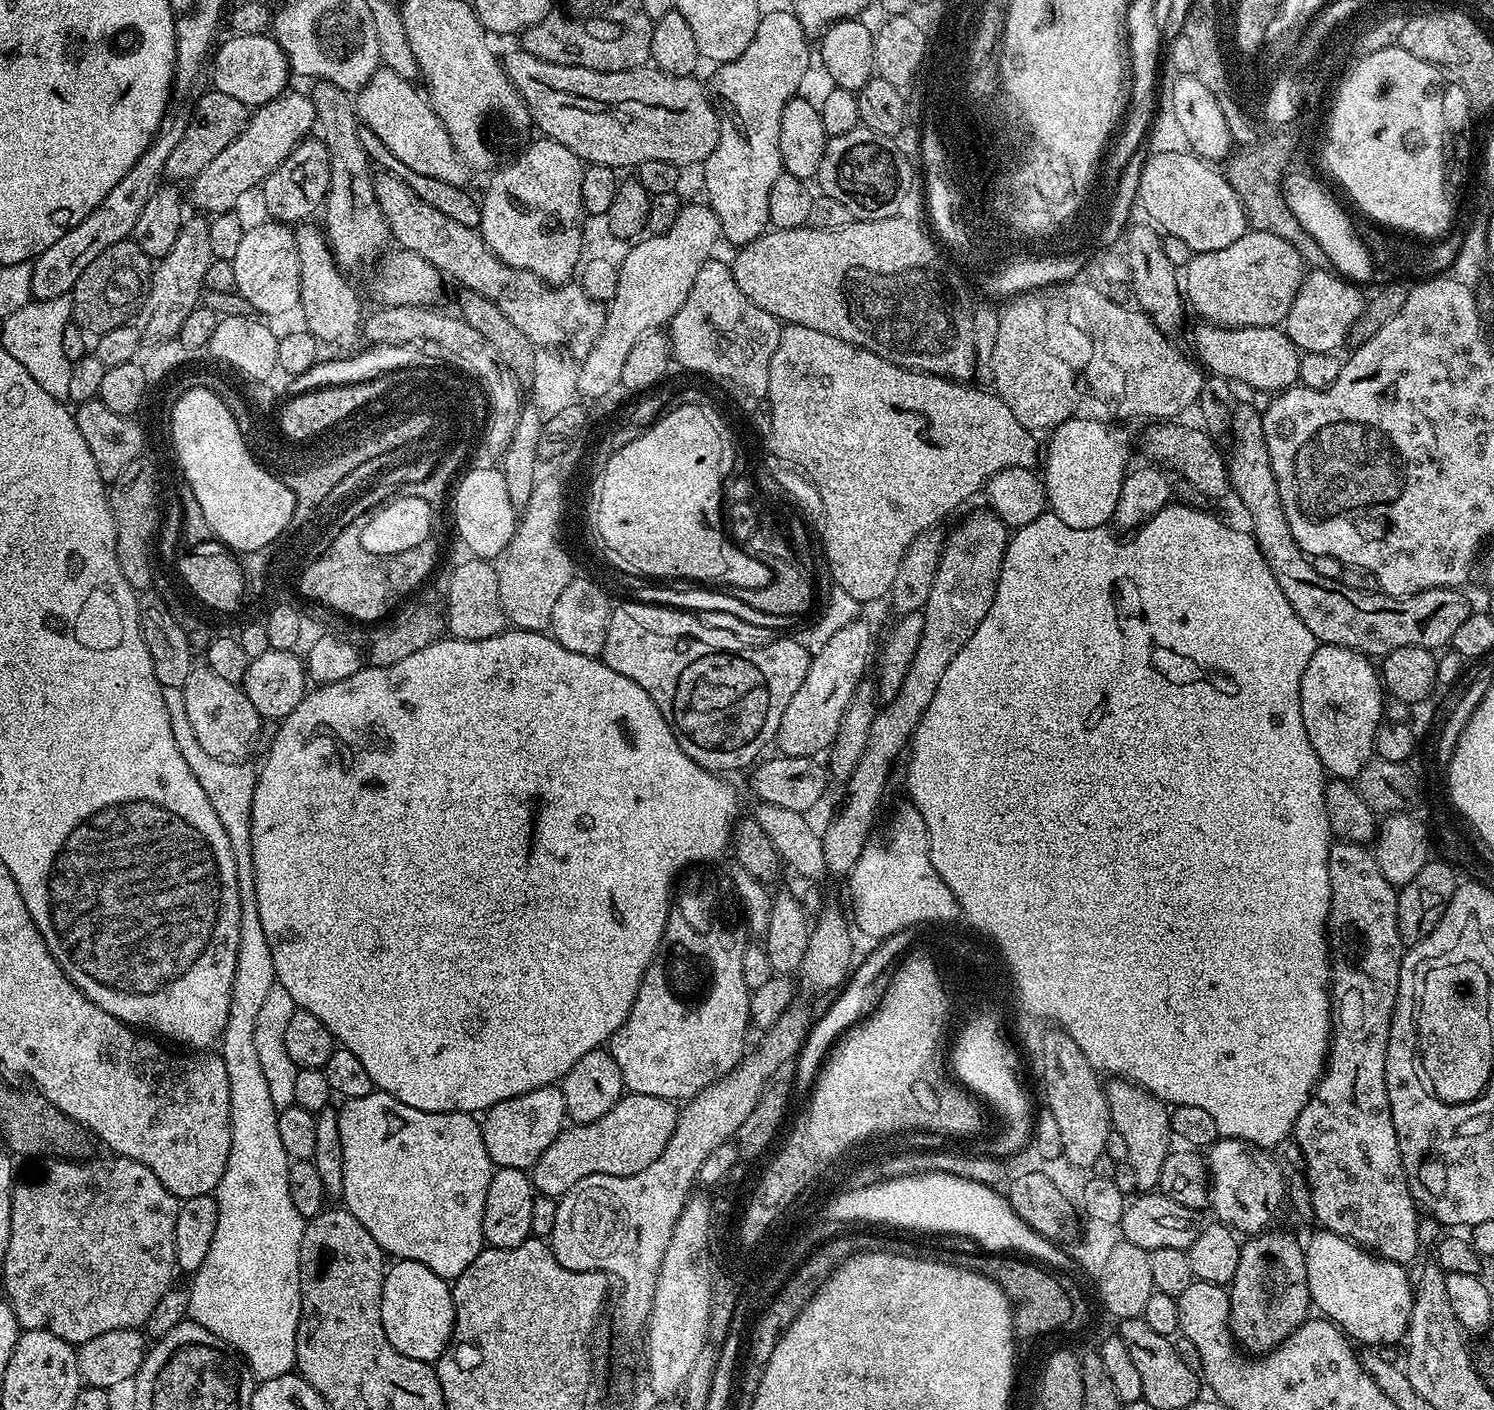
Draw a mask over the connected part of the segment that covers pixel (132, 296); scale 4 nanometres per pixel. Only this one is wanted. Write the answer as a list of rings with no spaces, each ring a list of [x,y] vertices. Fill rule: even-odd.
[[[131,238],[116,242],[104,250],[90,266],[86,266],[81,277],[73,284],[70,295],[75,324],[85,333],[99,334],[129,323],[128,315],[135,308],[137,311],[147,293],[153,267],[153,257],[142,254],[142,246],[138,246]]]

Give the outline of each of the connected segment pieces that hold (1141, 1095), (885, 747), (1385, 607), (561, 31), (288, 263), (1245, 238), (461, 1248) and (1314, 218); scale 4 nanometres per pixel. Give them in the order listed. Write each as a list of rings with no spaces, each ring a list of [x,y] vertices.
[[[1123,1078],[1107,1081],[1104,1100],[1108,1115],[1112,1119],[1113,1129],[1122,1134],[1126,1141],[1126,1163],[1134,1170],[1136,1192],[1143,1194],[1159,1189],[1162,1178],[1162,1162],[1166,1162],[1169,1152],[1174,1148],[1172,1122],[1169,1105],[1165,1104],[1155,1091],[1141,1088],[1139,1083]]]
[[[983,511],[970,513],[943,541],[934,582],[922,609],[922,642],[918,642],[918,650],[914,650],[910,670],[906,672],[898,694],[877,711],[866,738],[866,750],[854,768],[854,774],[846,781],[848,793],[844,796],[844,805],[837,810],[832,825],[823,829],[825,866],[832,876],[847,877],[862,850],[870,843],[871,836],[868,835],[872,832],[880,799],[888,788],[892,763],[907,744],[909,747],[917,728],[921,727],[924,712],[932,705],[934,690],[940,688],[942,674],[956,663],[958,650],[980,631],[982,618],[986,618],[995,605],[998,578],[1004,571],[1004,553],[1010,548],[1010,529],[995,512]]]
[[[1240,403],[1233,407],[1231,440],[1232,445],[1226,448],[1231,491],[1234,496],[1236,492],[1245,510],[1252,515],[1250,535],[1260,547],[1260,558],[1268,564],[1276,584],[1282,586],[1284,600],[1290,602],[1292,615],[1299,618],[1310,634],[1314,634],[1317,642],[1353,648],[1369,658],[1389,656],[1402,646],[1440,650],[1451,645],[1454,634],[1462,622],[1466,622],[1470,611],[1470,605],[1464,601],[1463,591],[1431,588],[1413,596],[1388,596],[1379,590],[1351,589],[1341,579],[1322,577],[1315,570],[1311,559],[1306,558],[1286,522],[1264,437],[1264,418],[1259,407],[1256,409],[1252,404]]]
[[[635,3],[630,9],[631,15],[622,30],[608,30],[603,34],[587,28],[579,18],[573,18],[560,10],[553,10],[537,24],[519,33],[519,47],[523,51],[534,54],[536,58],[542,58],[558,66],[578,66],[599,72],[625,72],[645,67],[652,58],[650,42],[654,21],[647,16],[641,16],[641,9]]]
[[[269,222],[245,228],[242,243],[232,259],[236,292],[250,302],[253,313],[261,317],[295,313],[300,302],[300,271],[296,233],[289,225]]]
[[[1249,230],[1238,238],[1238,242],[1222,246],[1222,250],[1195,253],[1183,273],[1182,284],[1186,289],[1187,303],[1191,307],[1193,304],[1205,321],[1221,324],[1223,328],[1274,328],[1283,325],[1305,275],[1304,260],[1290,242],[1282,242],[1278,234]]]
[[[379,1090],[357,1100],[344,1100],[341,1105],[336,1117],[342,1138],[343,1207],[370,1230],[370,1238],[389,1257],[422,1262],[434,1274],[455,1282],[486,1247],[482,1214],[494,1165],[480,1136],[481,1121],[467,1112],[414,1110]]]
[[[1294,174],[1284,177],[1281,188],[1287,205],[1294,213],[1294,218],[1301,222],[1306,232],[1313,235],[1322,250],[1326,251],[1332,268],[1351,283],[1363,284],[1362,282],[1368,281],[1374,272],[1373,258],[1366,250],[1355,226],[1353,228],[1349,216],[1336,202],[1329,188],[1316,178],[1294,176]]]

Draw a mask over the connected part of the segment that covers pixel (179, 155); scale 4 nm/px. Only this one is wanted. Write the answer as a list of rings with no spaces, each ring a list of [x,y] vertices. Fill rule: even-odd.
[[[208,90],[195,103],[196,108],[191,109],[192,121],[186,126],[185,133],[178,141],[178,146],[174,147],[170,158],[165,162],[164,176],[172,182],[181,182],[180,180],[191,182],[195,176],[202,174],[202,170],[206,170],[206,166],[210,166],[210,161],[218,158],[218,154],[222,154],[222,150],[226,150],[226,146],[230,146],[230,142],[234,142],[248,125],[250,109],[242,102],[238,102],[238,98],[230,98],[230,94]]]

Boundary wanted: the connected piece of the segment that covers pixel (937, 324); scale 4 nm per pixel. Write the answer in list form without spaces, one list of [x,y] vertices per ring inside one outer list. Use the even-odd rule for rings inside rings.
[[[893,216],[881,220],[857,219],[845,228],[839,228],[833,232],[811,226],[778,228],[769,230],[754,242],[743,245],[737,251],[740,253],[730,260],[730,267],[734,274],[734,282],[738,282],[738,290],[742,290],[742,294],[746,294],[746,298],[750,298],[754,306],[766,310],[775,320],[785,325],[801,324],[810,326],[810,330],[822,330],[822,334],[830,334],[830,338],[842,338],[842,342],[850,342],[854,346],[870,350],[878,354],[878,358],[886,358],[886,362],[894,362],[894,366],[902,366],[906,370],[929,372],[935,376],[946,376],[950,380],[968,382],[978,370],[974,346],[974,322],[972,321],[974,308],[968,305],[967,298],[960,293],[960,288],[956,285],[956,280],[952,277],[952,272],[948,269],[943,254],[940,253],[941,245],[927,232],[928,237],[925,232],[924,224],[917,226],[906,220],[896,220]]]

